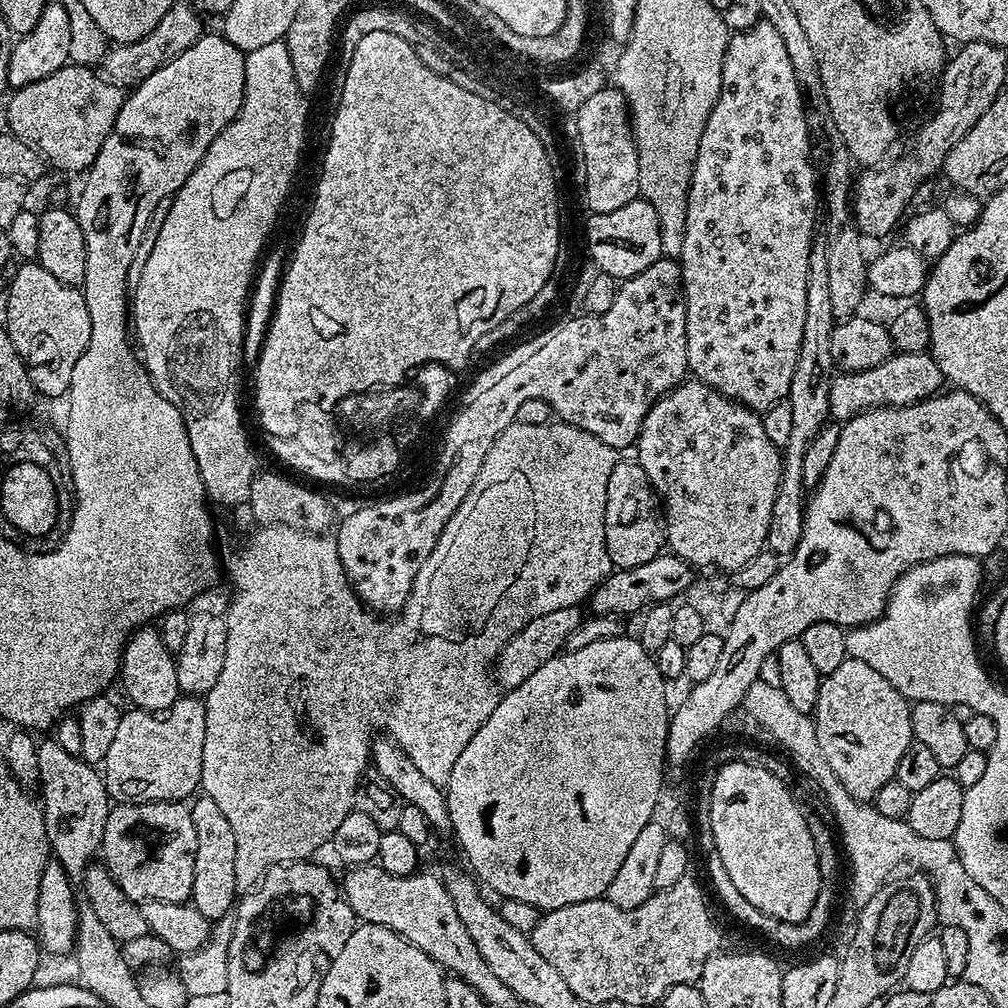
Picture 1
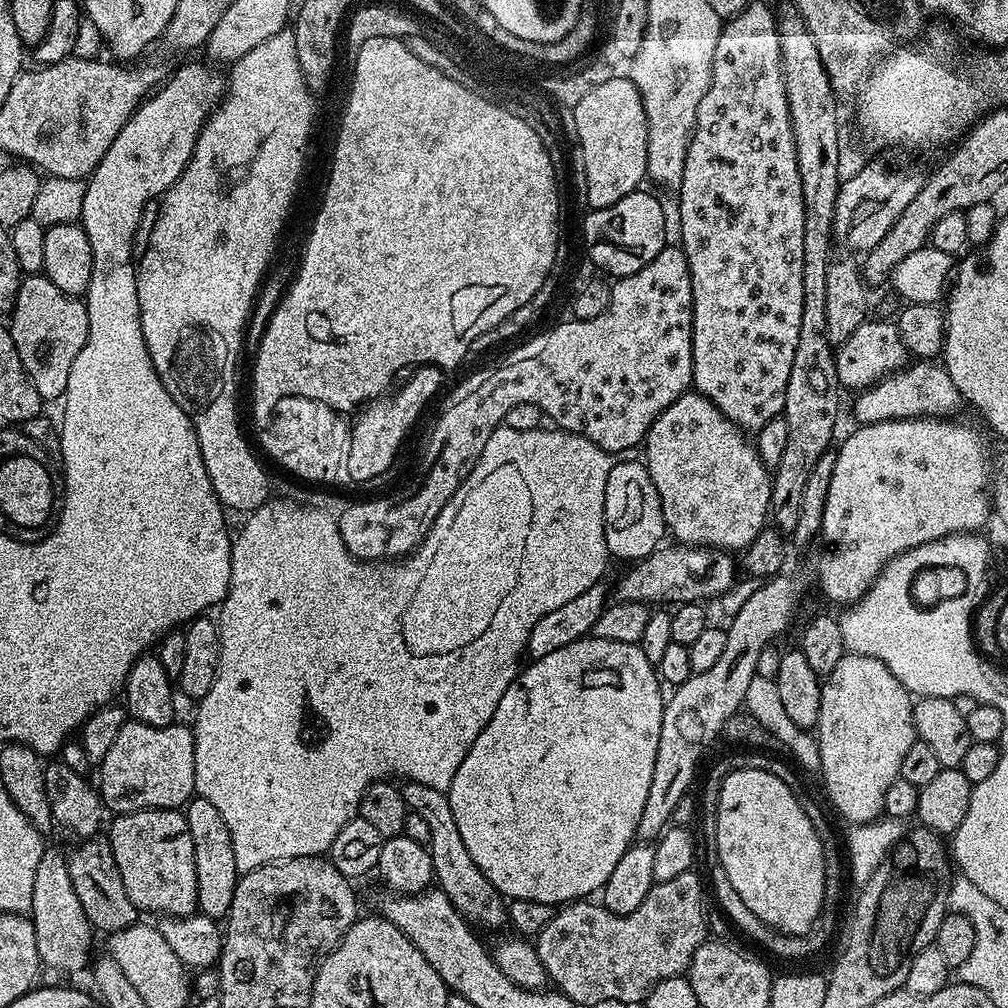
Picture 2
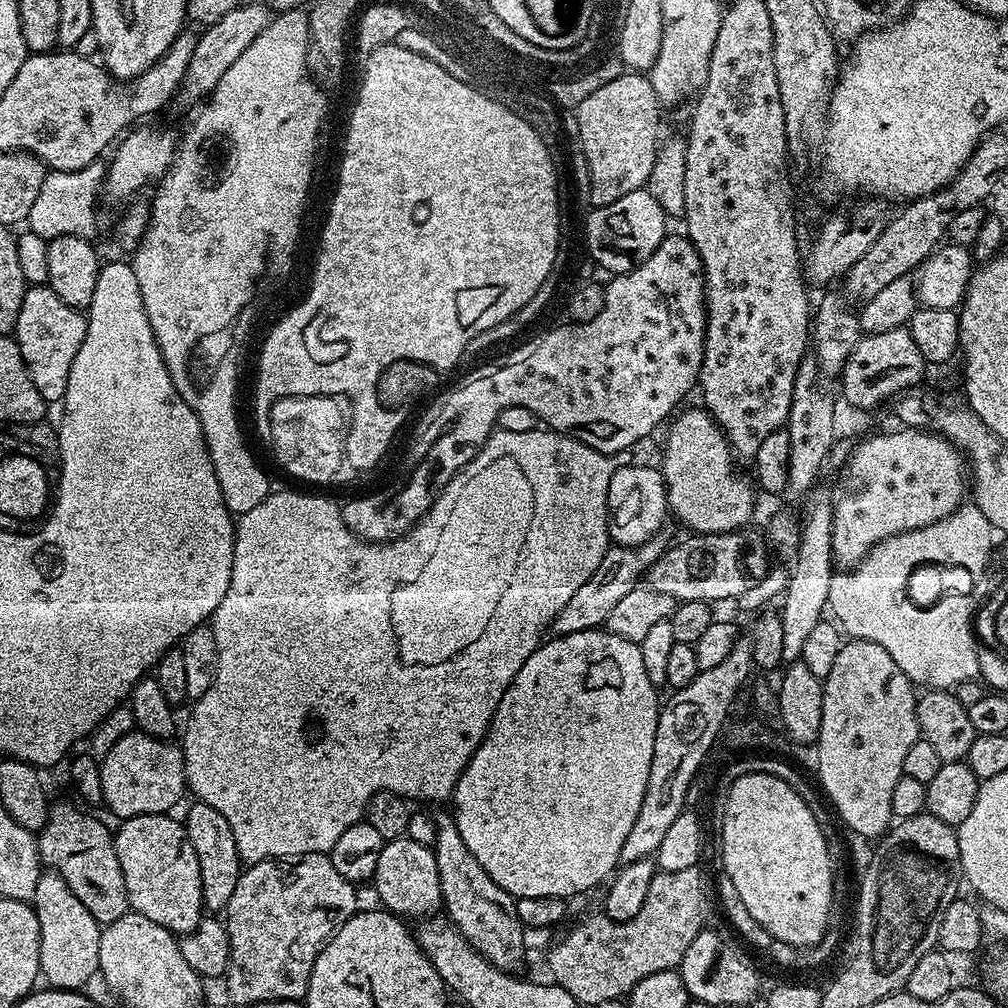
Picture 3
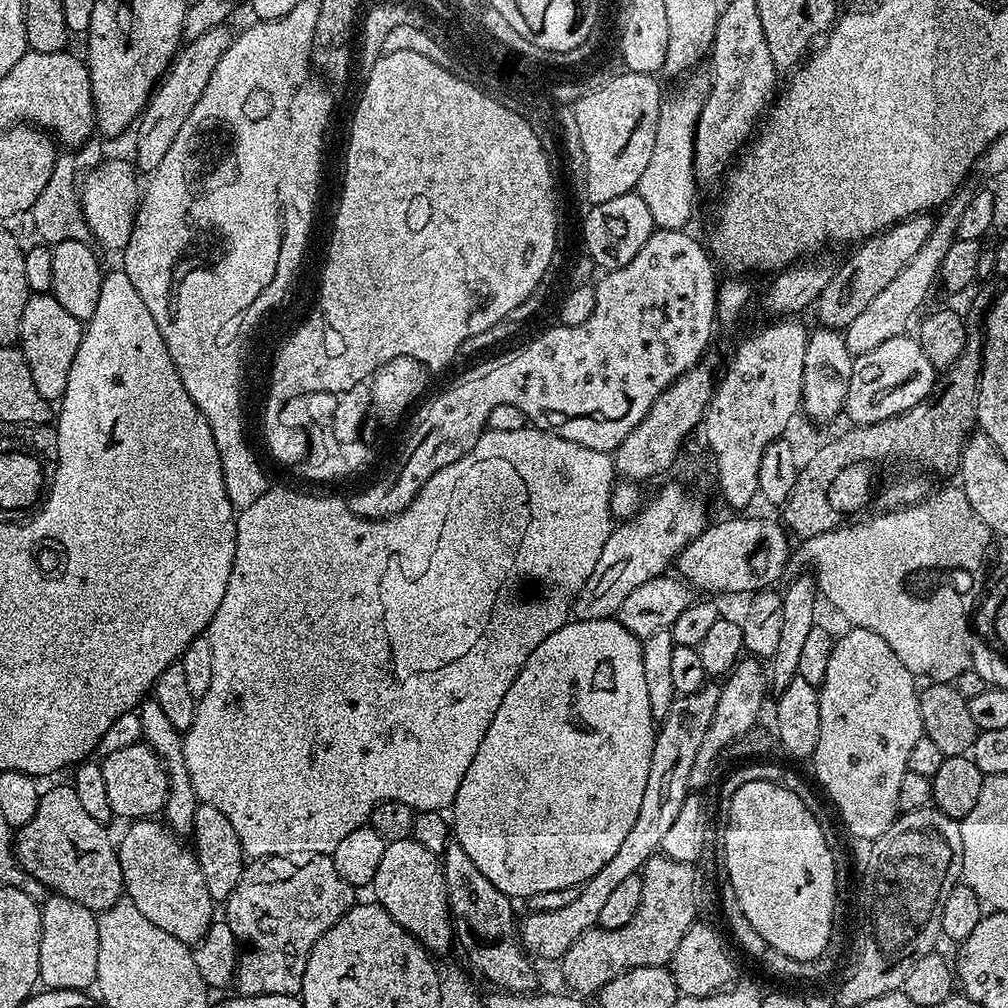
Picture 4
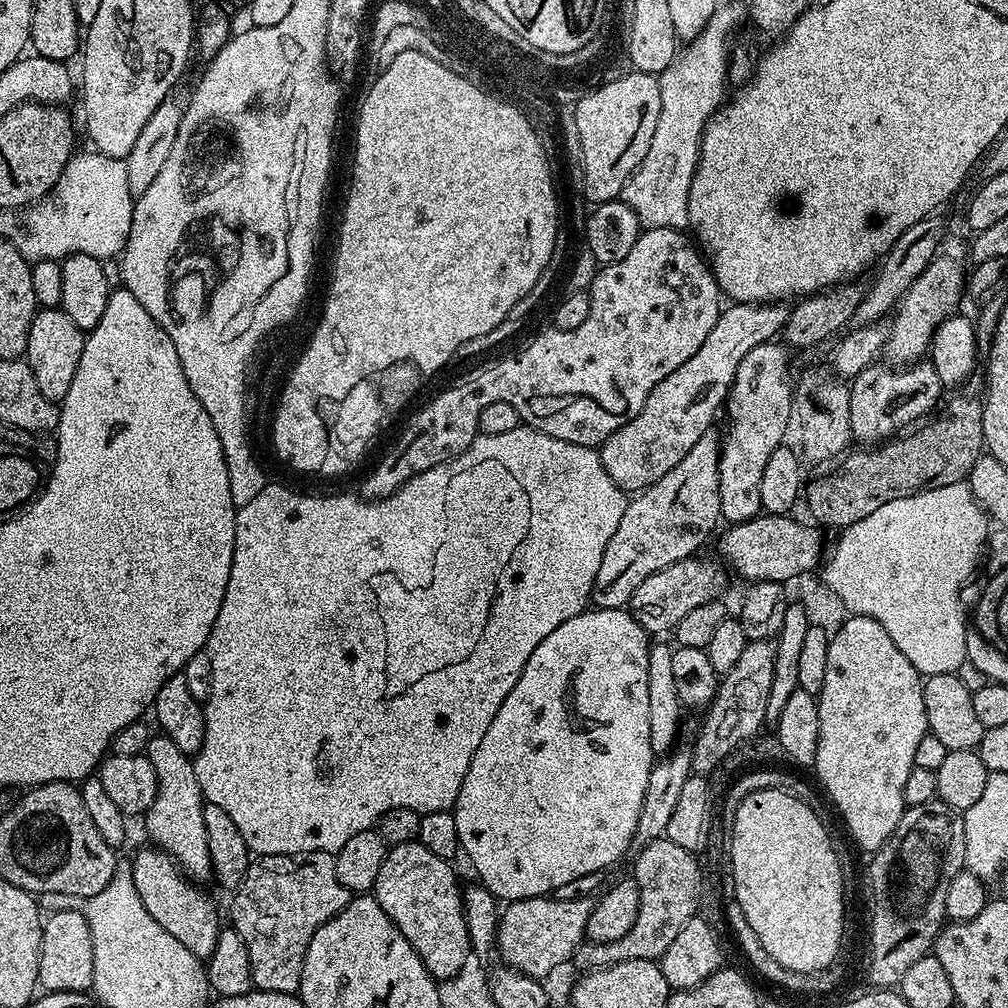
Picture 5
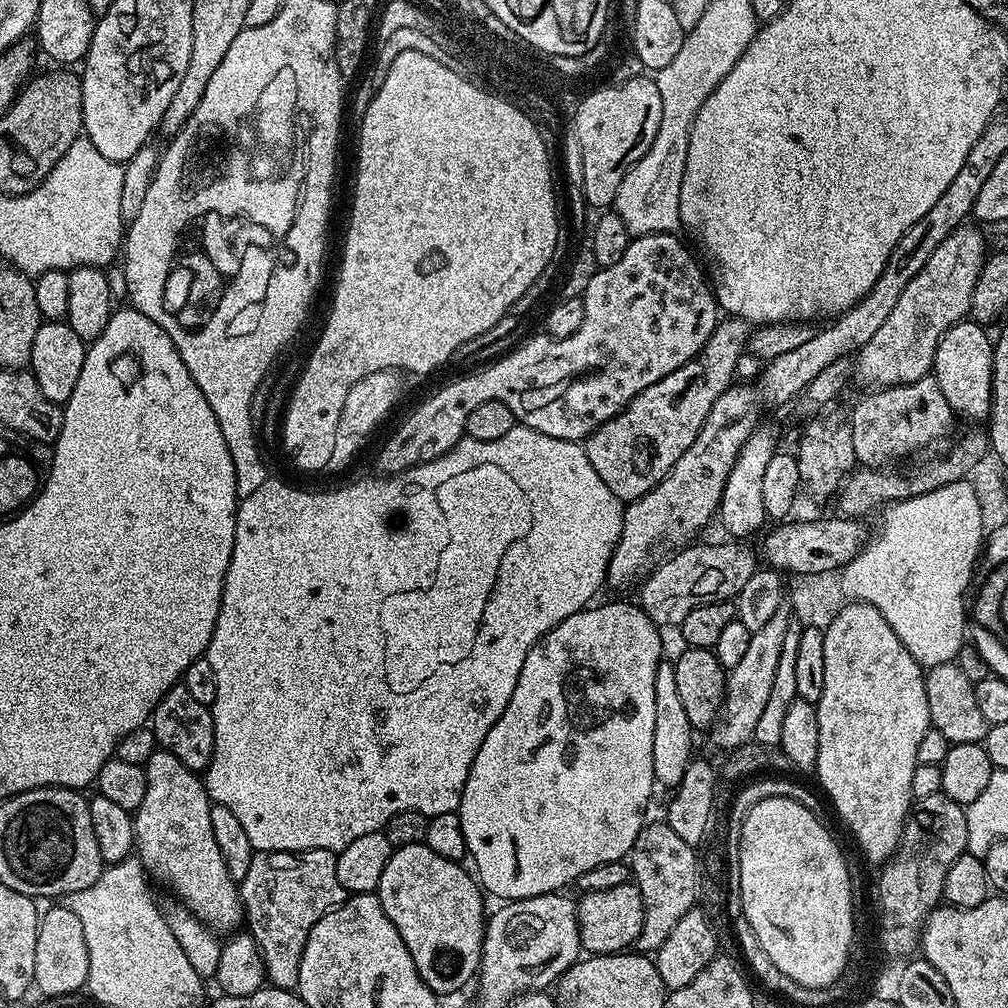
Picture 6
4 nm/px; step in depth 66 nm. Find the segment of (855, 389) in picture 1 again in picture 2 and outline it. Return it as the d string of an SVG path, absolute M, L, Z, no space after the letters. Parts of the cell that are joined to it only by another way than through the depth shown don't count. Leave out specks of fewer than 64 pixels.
M921 359L909 363L898 372L892 372L877 384L871 384L869 388L859 389L855 396L852 416L857 425L877 424L887 420L914 420L917 416L952 418L959 413L956 411L966 404L947 370L939 363Z

